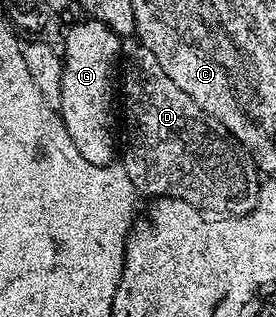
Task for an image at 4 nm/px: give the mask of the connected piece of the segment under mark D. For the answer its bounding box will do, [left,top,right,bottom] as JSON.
[120,42,260,218]

